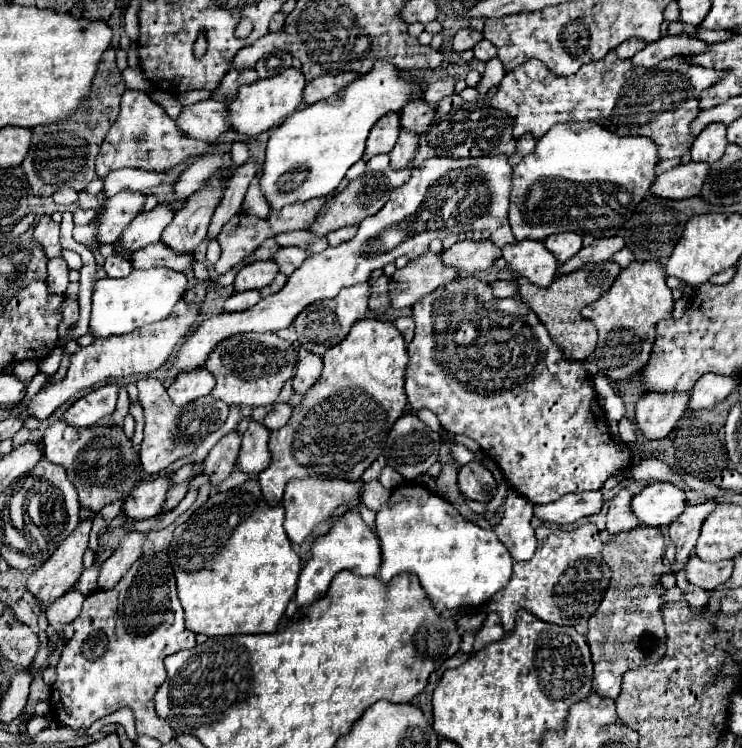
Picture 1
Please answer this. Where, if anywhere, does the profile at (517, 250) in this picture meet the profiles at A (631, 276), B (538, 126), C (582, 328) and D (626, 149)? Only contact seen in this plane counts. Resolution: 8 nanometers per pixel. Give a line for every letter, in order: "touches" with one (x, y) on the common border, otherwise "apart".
A: apart
B: apart
C: touches (548, 286)
D: touches (529, 239)

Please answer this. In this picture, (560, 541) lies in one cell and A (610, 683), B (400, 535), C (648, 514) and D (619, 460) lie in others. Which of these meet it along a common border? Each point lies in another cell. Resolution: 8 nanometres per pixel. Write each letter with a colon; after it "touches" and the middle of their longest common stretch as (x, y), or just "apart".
A: touches (609, 581)
B: touches (503, 587)
C: apart
D: apart

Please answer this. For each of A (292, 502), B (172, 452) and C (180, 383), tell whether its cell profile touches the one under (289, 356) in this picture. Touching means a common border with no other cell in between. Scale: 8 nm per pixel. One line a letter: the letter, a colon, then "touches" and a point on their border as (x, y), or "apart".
A: apart
B: touches (220, 400)
C: touches (213, 378)

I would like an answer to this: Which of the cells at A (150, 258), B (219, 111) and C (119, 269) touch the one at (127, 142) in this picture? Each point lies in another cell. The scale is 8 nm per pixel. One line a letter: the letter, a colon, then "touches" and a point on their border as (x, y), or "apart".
A: apart
B: touches (191, 135)
C: apart

